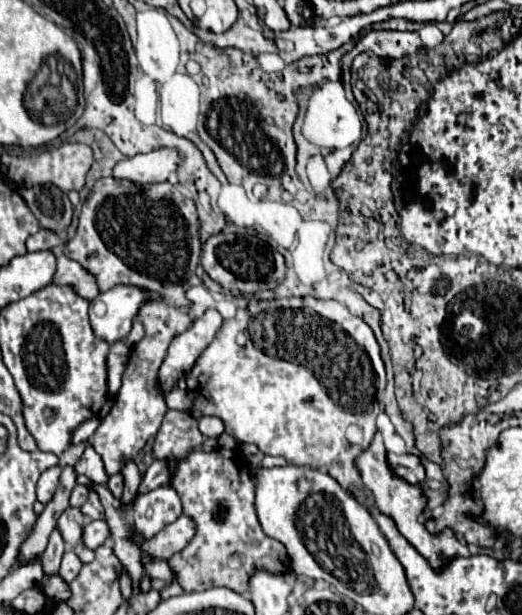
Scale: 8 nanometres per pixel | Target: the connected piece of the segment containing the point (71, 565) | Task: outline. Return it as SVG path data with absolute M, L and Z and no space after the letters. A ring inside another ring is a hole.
M68 550L62 557L62 561L60 564L60 576L66 580L66 582L72 582L72 578L76 578L76 574L80 572L80 568L82 568L82 562L80 562L80 558L72 552L72 550Z

